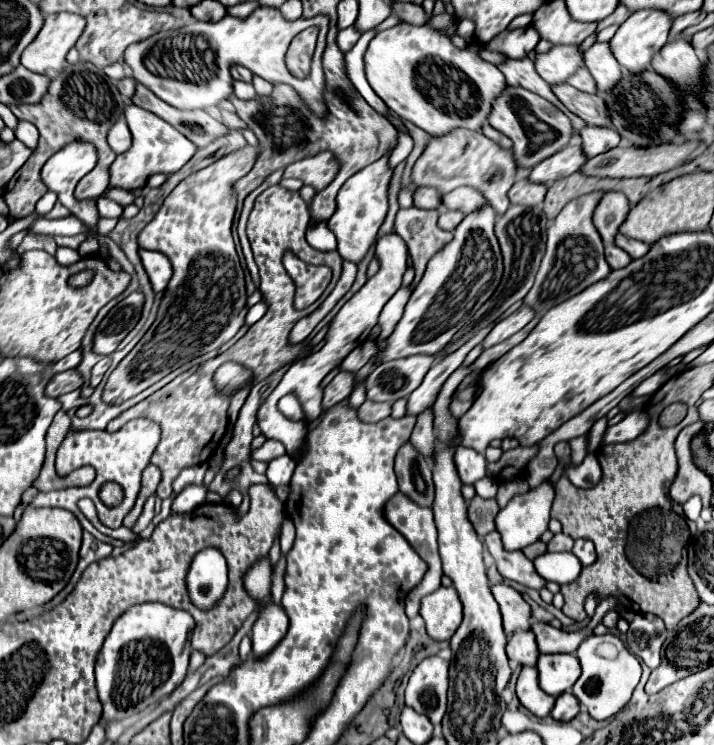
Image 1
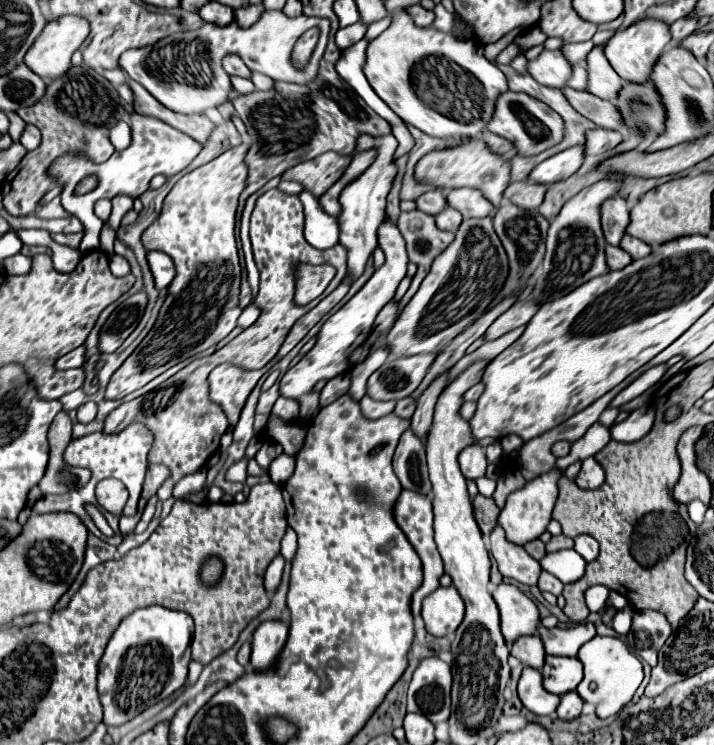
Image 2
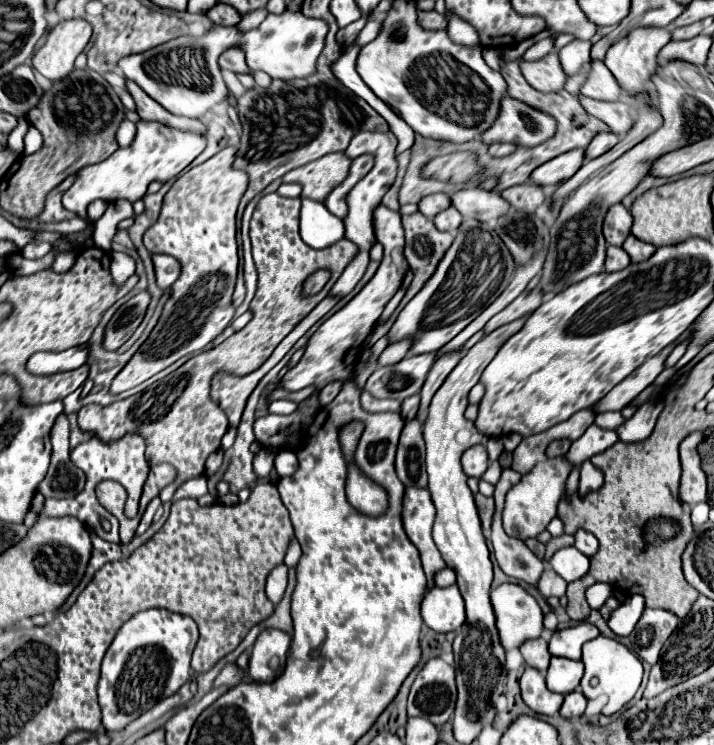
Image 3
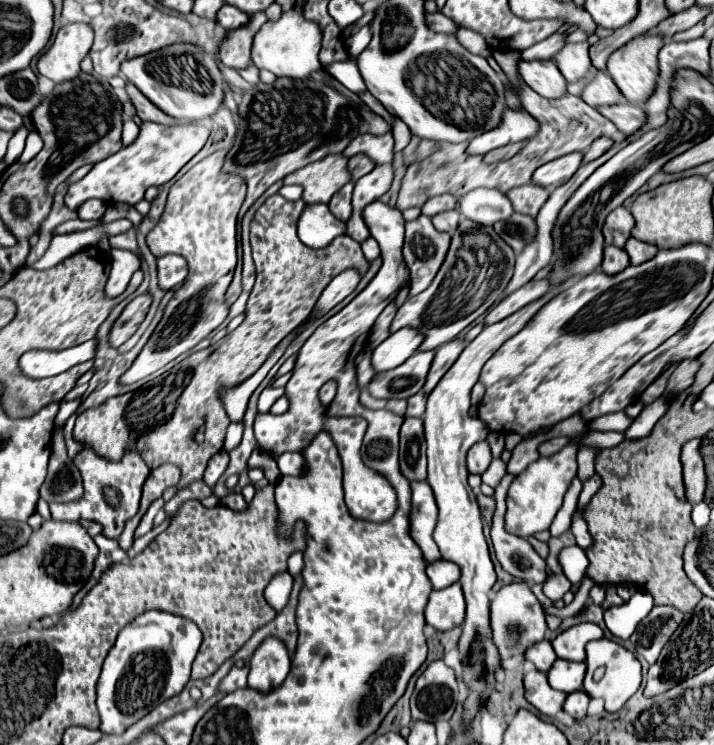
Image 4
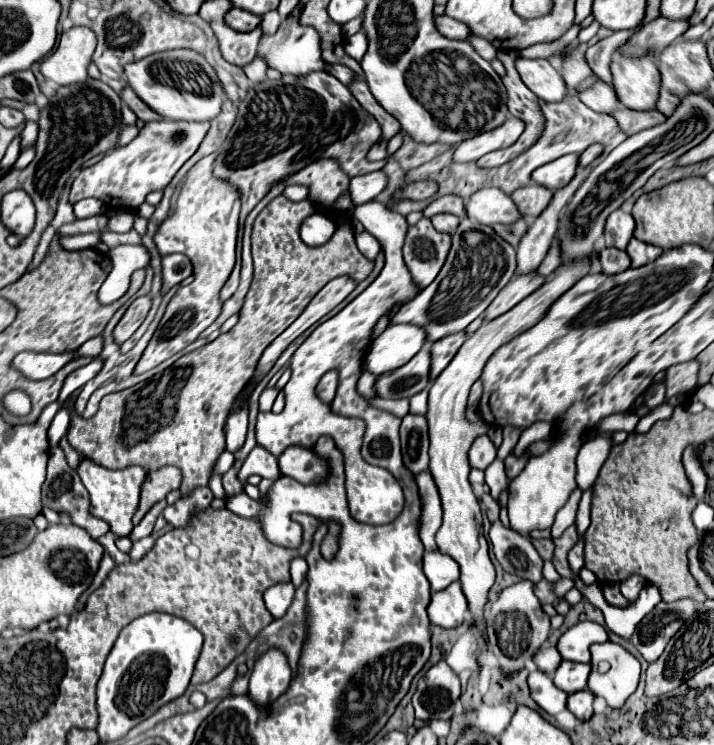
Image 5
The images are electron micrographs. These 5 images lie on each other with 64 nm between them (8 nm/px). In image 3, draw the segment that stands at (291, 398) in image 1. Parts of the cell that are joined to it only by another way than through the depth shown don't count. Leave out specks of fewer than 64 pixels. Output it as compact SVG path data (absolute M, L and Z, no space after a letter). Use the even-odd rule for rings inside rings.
M280 398L280 400L274 400L270 404L270 412L274 414L292 414L298 410L298 404L292 402L292 400L286 400L286 398Z

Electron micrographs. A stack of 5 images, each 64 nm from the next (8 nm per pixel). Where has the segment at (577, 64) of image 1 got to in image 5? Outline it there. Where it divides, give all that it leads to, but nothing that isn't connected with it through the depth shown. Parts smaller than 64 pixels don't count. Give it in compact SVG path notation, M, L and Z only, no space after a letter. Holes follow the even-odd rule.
M518 58L516 70L520 72L520 78L524 80L524 84L542 100L558 102L568 94L566 82L548 60Z

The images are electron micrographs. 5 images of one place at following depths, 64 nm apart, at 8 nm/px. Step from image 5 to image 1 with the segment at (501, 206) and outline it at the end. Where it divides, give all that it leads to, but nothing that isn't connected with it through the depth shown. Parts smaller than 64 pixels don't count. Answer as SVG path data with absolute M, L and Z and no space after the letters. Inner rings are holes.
M456 188L442 196L442 206L446 210L460 210L464 214L474 212L474 208L480 208L480 204L486 204L484 196L476 192L474 188Z

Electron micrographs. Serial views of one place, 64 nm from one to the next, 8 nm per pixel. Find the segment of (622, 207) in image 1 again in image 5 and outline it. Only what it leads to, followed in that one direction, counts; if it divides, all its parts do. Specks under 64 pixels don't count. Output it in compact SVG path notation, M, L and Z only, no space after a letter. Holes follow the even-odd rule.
M614 210L608 220L606 220L606 230L604 230L604 238L606 238L606 246L614 246L624 250L626 244L630 242L634 232L634 218L632 214L626 214L624 210Z

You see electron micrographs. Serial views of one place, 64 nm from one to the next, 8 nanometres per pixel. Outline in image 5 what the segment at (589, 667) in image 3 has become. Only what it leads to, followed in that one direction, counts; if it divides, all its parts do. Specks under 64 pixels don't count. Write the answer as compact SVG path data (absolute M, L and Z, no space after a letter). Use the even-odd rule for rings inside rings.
M602 642L590 646L590 666L588 690L594 696L602 696L610 708L622 708L630 694L638 688L640 682L640 662L620 644ZM608 662L610 670L606 674L598 672L598 664Z

